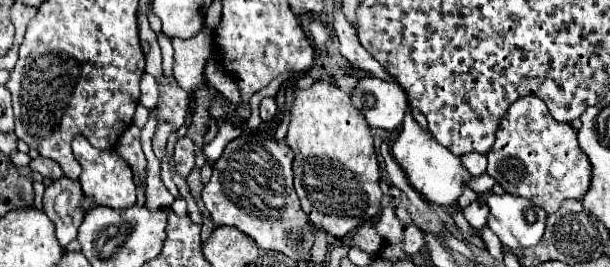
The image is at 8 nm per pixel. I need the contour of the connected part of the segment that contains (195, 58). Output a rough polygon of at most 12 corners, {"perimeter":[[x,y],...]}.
{"perimeter":[[204,27],[190,39],[172,39],[174,77],[192,95],[204,81],[212,49]]}

